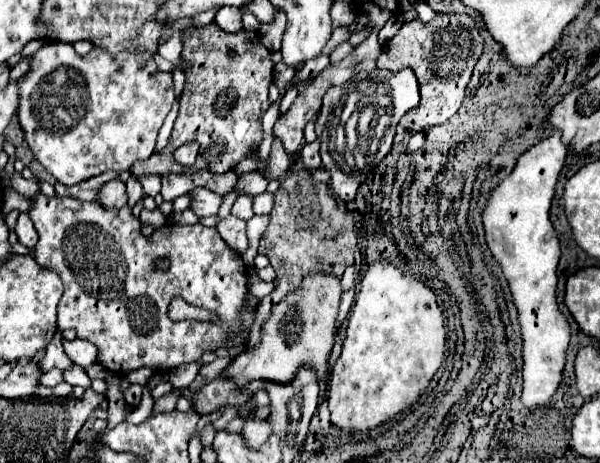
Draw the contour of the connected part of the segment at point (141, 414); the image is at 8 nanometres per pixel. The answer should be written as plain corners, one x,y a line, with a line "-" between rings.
145,385
143,396
139,405
134,409
134,412
126,417
125,421
128,421
128,423
132,424
139,424
145,421
151,415
154,403
155,400
153,399
148,386

